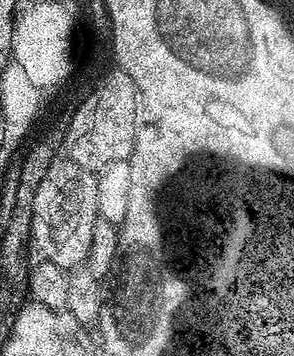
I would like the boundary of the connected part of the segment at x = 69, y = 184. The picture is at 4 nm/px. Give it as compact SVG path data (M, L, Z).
M63 156L50 164L33 198L31 241L44 261L64 270L80 267L88 256L93 228L99 219L98 177Z

